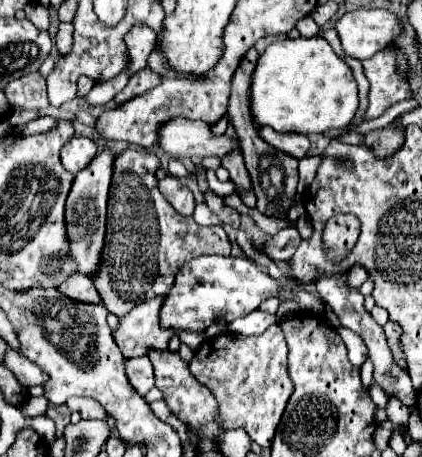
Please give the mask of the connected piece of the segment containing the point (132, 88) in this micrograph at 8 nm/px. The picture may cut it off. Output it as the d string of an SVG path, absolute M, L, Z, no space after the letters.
M151 68L139 70L139 72L135 72L131 76L129 84L121 90L121 94L115 96L115 104L119 106L119 104L123 104L123 102L127 102L127 100L131 100L131 98L135 98L139 94L145 94L145 92L153 90L159 82L161 82L161 76L157 72L153 72Z

